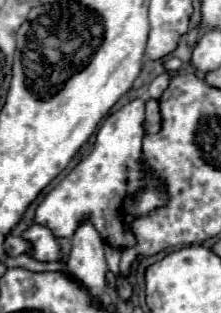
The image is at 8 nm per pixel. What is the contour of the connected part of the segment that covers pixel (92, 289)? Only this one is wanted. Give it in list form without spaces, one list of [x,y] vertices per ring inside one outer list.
[[[85,221],[79,225],[71,239],[71,255],[67,261],[67,273],[81,281],[93,297],[103,297],[107,289],[107,259],[105,259],[105,241],[99,237],[95,227]]]

